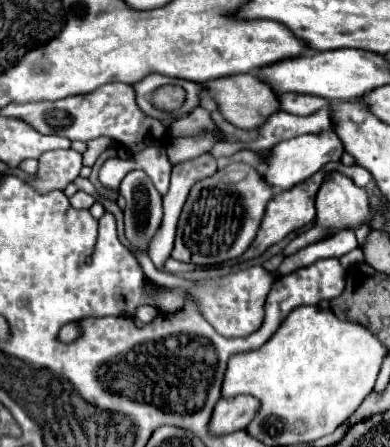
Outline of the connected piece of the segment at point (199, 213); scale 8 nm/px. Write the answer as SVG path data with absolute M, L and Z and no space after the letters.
M230 164L212 178L200 180L180 214L172 258L202 268L238 260L252 244L272 194L274 190L260 182L260 172L246 164Z

